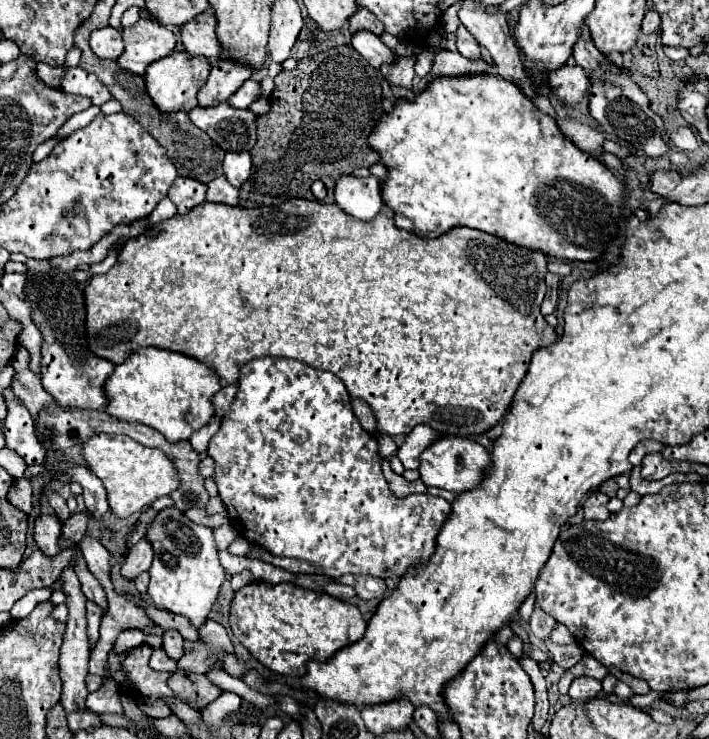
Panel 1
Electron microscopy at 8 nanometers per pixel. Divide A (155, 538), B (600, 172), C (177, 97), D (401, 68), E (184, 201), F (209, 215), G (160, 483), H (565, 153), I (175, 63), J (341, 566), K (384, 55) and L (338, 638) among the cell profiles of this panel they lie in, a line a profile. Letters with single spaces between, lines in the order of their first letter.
A
B H
C I
D
E
F
G
J
K
L

